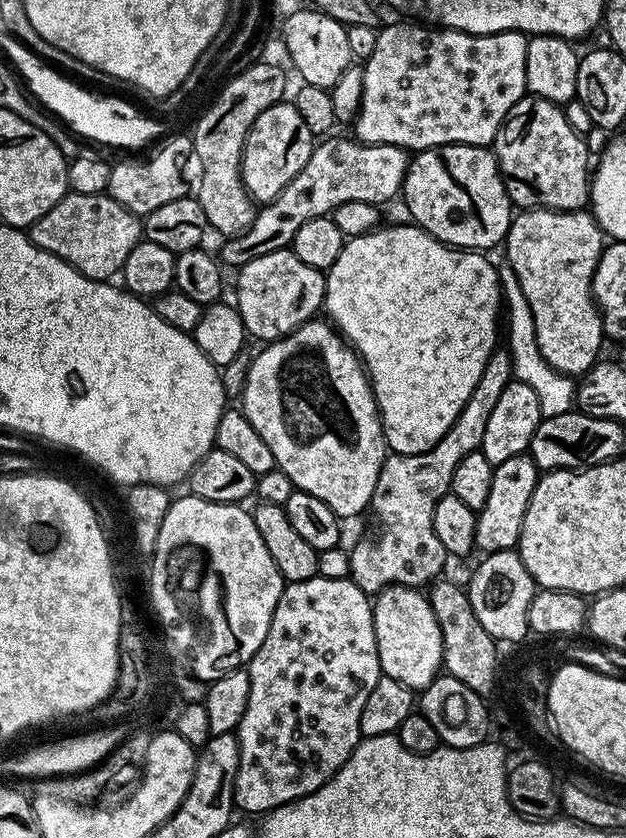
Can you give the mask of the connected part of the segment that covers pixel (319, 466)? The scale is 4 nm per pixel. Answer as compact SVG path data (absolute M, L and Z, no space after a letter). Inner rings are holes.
M324 318L307 320L306 323L298 326L282 339L265 343L261 348L264 349L253 358L252 365L249 366L248 373L244 376L242 410L246 414L246 418L250 418L250 426L254 426L254 430L258 430L258 434L262 434L266 446L270 446L270 451L274 453L276 459L276 467L281 468L288 475L293 489L306 494L314 494L314 498L322 498L322 502L326 502L326 506L330 506L330 510L334 510L334 514L338 517L356 516L363 508L365 511L371 505L374 486L378 482L378 474L384 465L386 445L384 426L380 423L380 408L376 405L376 399L372 393L372 383L368 381L368 374L360 362L360 357L356 355L352 345Z

